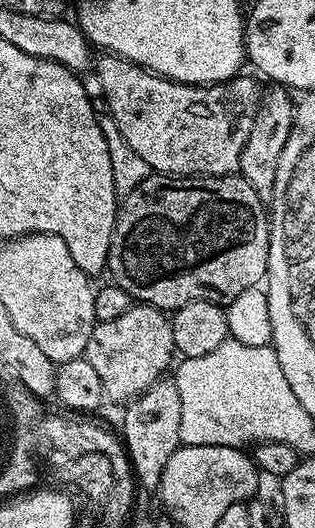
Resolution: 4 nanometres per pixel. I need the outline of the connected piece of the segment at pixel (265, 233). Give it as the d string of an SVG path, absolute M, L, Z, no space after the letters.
M149 174L146 180L141 180L129 193L120 197L117 205L117 217L111 234L111 246L109 247L108 275L112 283L121 287L132 297L134 301L149 304L153 308L162 310L176 310L187 306L187 302L202 300L203 302L215 302L227 306L243 290L256 288L266 279L269 270L269 218L266 205L251 190L246 180L239 174L232 176L167 176L164 174Z

